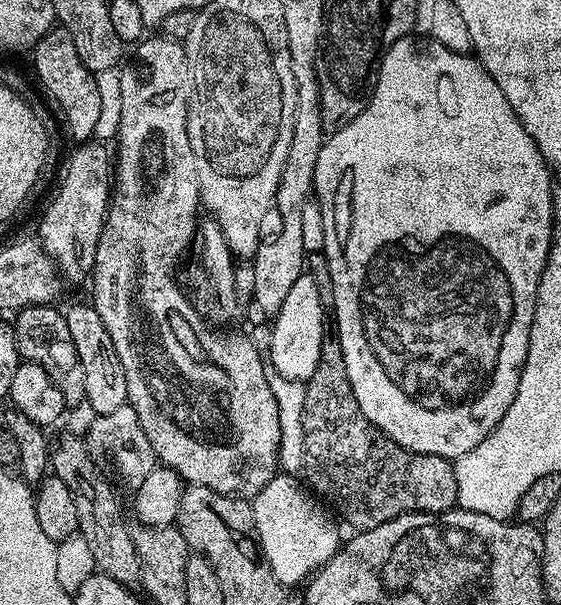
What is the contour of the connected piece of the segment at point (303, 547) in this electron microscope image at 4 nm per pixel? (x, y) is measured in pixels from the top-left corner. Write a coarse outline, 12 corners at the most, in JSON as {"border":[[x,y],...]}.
{"border":[[277,473],[251,504],[260,552],[285,588],[342,545],[337,519]]}

